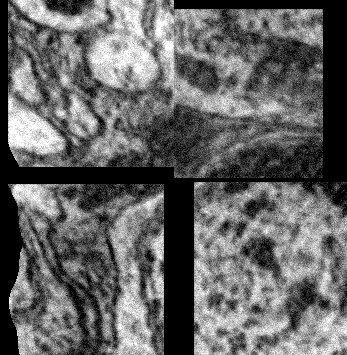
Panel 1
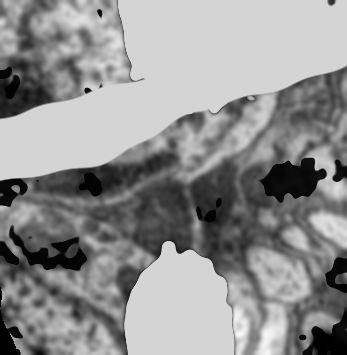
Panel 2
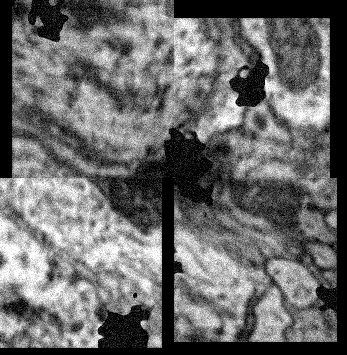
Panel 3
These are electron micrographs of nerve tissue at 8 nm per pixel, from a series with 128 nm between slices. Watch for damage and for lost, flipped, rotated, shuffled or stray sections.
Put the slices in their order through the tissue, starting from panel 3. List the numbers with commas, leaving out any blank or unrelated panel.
3, 2, 1

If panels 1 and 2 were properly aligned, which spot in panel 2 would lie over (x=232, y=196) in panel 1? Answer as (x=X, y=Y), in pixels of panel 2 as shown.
(x=173, y=154)

